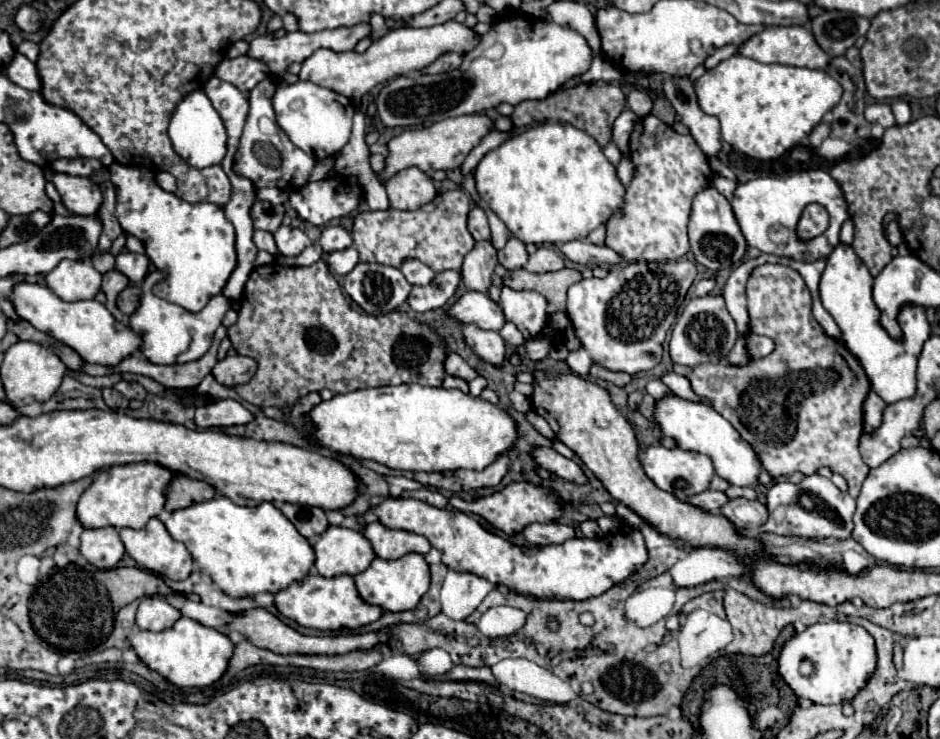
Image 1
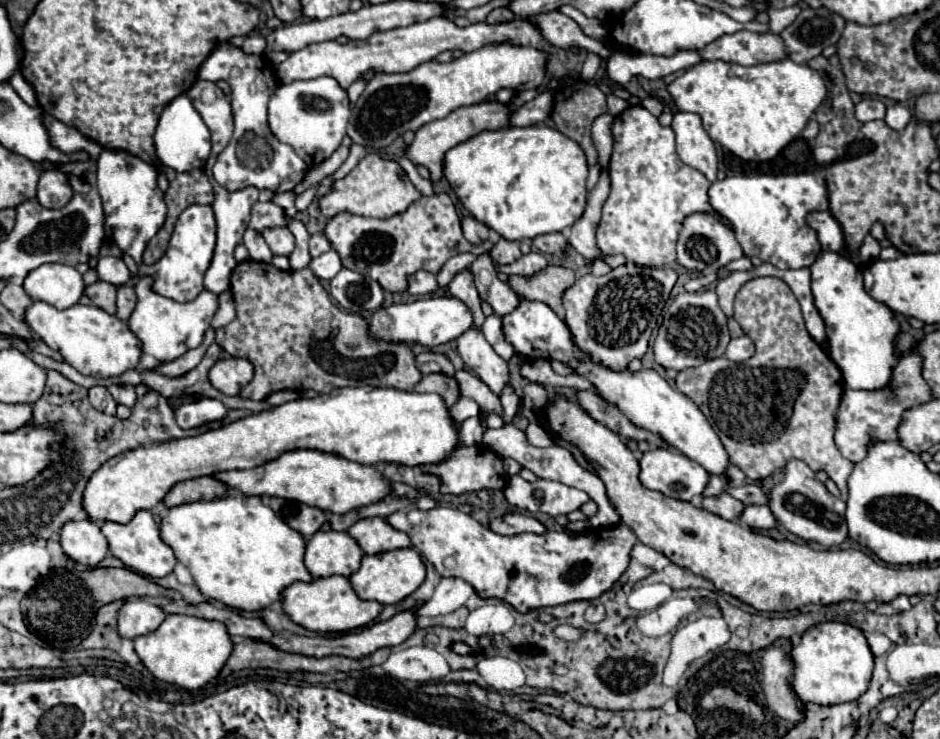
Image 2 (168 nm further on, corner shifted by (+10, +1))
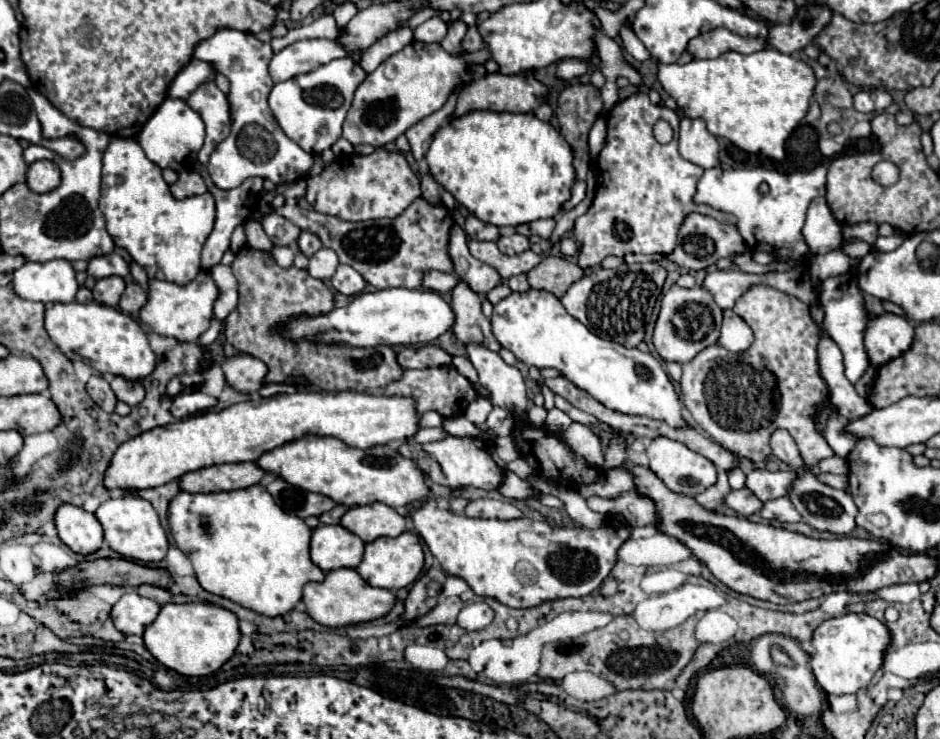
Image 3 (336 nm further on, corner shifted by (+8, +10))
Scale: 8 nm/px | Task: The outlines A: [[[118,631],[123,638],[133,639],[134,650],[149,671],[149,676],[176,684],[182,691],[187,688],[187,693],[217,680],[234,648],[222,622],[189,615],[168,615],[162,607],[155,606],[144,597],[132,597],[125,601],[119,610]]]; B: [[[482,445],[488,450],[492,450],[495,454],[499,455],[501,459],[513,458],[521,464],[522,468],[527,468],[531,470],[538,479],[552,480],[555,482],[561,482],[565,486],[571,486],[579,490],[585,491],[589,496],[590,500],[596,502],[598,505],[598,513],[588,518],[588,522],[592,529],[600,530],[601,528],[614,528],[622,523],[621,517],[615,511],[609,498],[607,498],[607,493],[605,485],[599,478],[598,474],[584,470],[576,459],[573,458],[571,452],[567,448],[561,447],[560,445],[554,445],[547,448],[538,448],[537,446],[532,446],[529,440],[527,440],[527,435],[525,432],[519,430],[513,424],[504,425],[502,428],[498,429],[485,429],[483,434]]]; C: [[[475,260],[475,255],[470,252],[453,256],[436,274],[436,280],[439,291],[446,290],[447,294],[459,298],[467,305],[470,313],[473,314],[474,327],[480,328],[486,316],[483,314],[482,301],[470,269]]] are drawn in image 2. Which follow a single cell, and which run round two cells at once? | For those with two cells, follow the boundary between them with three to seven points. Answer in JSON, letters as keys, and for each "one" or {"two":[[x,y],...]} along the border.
{"A":{"two":[[168,615],[155,629],[148,633],[137,635],[133,639]]},"B":"one","C":{"two":[[469,267],[467,266],[457,273],[445,287],[446,289]]}}

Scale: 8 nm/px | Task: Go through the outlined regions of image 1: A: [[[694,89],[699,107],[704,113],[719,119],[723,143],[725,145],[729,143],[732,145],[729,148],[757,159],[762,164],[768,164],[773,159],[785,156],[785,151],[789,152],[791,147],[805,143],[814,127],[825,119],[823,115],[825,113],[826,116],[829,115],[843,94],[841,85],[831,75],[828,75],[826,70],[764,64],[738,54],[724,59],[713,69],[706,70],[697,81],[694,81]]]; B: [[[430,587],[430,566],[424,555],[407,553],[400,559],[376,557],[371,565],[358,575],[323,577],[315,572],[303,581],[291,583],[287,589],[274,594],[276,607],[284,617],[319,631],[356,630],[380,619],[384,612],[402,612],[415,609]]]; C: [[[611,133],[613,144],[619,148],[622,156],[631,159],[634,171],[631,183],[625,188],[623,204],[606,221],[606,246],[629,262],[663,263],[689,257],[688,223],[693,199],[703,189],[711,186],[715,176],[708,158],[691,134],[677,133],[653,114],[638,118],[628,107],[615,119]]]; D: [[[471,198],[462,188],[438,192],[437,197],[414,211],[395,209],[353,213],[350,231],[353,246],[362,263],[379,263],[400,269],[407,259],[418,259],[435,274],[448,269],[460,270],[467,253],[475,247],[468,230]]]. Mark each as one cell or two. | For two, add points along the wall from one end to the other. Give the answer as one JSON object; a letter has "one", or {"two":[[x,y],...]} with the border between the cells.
{"A":"one","B":{"two":[[354,576],[353,581],[358,594],[367,602],[380,606],[384,611]]},"C":{"two":[[638,118],[632,124],[627,140],[628,155]]},"D":"one"}

